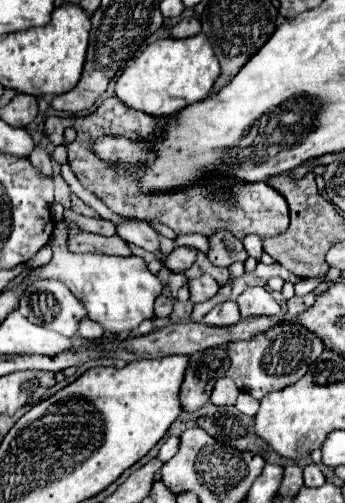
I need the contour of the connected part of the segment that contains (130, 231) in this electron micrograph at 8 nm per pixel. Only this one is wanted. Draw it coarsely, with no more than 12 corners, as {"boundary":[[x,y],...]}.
{"boundary":[[126,218],[118,236],[146,252],[160,248],[160,236],[146,222]]}

